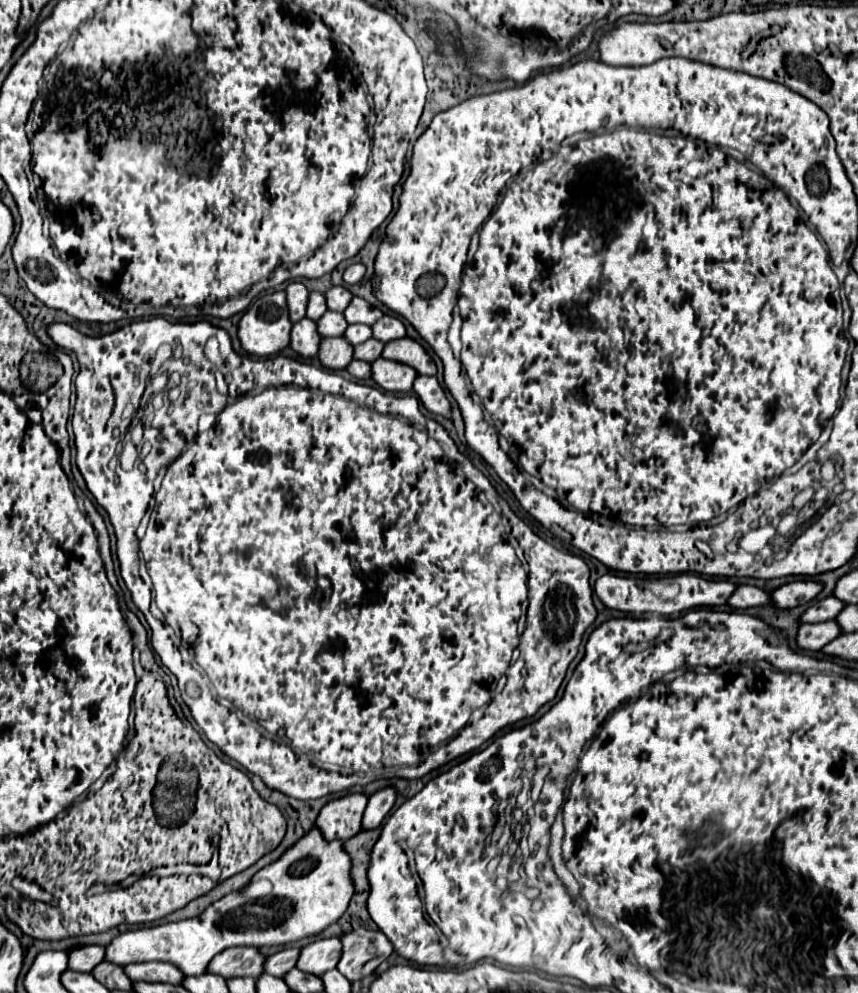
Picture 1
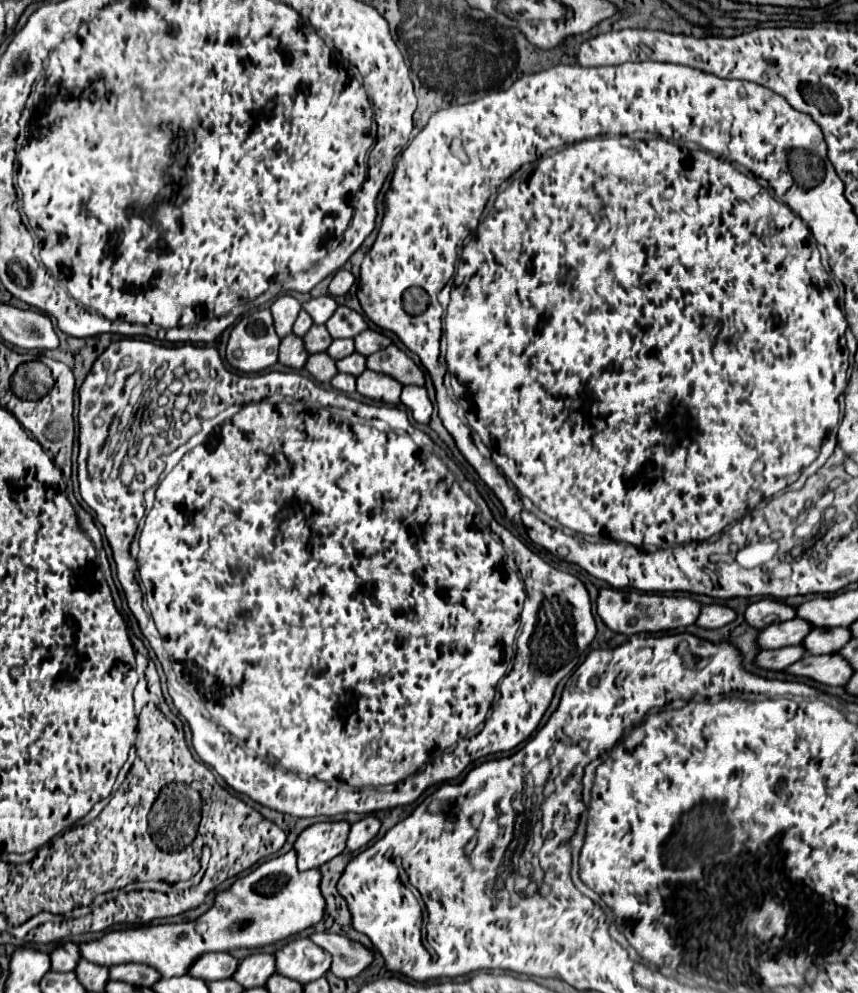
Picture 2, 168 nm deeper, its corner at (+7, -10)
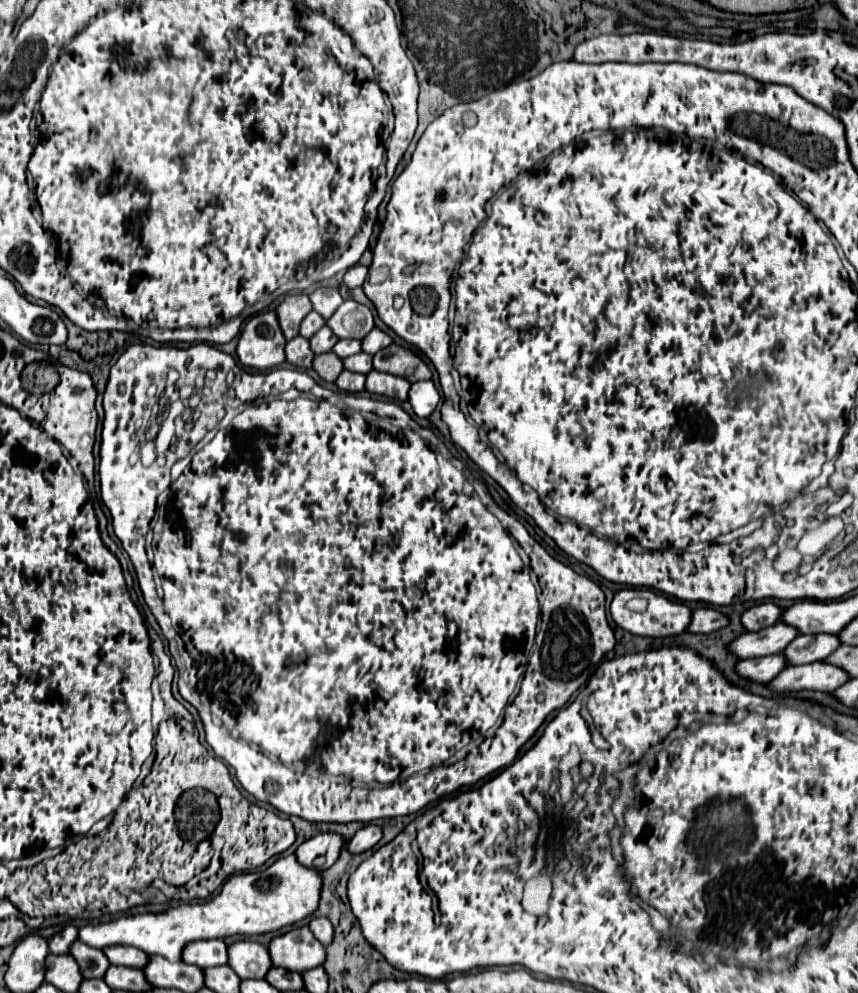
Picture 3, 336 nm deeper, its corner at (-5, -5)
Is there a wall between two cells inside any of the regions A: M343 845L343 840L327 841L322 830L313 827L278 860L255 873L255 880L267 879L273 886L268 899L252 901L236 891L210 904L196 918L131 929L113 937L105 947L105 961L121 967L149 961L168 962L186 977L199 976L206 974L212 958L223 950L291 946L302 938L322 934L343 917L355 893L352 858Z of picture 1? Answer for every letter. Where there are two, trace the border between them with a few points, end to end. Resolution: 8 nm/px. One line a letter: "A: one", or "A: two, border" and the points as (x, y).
A: one

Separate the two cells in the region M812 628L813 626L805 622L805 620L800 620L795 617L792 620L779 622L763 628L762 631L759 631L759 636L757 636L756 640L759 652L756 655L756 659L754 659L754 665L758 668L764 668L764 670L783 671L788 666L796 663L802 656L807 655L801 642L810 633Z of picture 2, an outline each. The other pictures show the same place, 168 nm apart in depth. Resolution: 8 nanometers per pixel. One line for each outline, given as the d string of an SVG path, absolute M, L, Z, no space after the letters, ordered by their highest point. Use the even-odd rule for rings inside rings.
M798 618L772 624L759 631L756 645L758 651L776 650L788 646L797 646L810 633L813 626Z
M801 644L788 646L776 650L762 650L756 655L754 665L764 670L785 670L788 666L796 663L802 656L807 655Z

